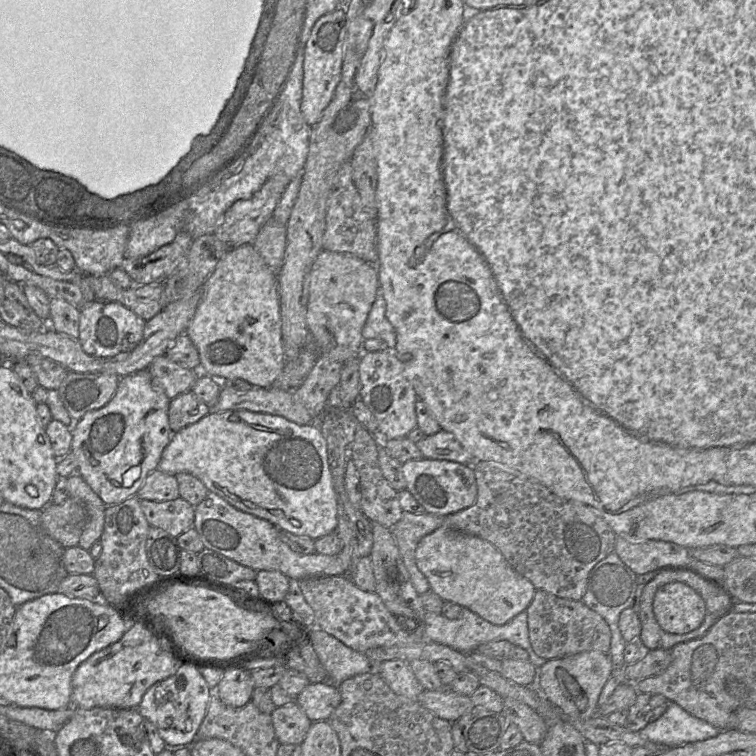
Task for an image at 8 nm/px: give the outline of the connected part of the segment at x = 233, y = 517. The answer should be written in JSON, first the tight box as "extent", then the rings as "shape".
{"extent":[193,491,345,580],"shape":[[[210,491],[206,498],[195,507],[193,528],[199,534],[205,548],[214,550],[256,571],[279,571],[289,579],[296,580],[345,574],[345,569],[336,556],[319,553],[304,555],[294,552],[281,540],[279,529],[272,523],[236,509]]]}

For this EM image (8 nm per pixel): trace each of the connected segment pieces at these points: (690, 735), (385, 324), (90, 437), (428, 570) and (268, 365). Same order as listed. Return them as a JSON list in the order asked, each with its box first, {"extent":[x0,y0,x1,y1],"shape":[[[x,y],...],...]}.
[{"extent":[639,701,720,749],"shape":[[[669,701],[667,710],[660,718],[639,731],[642,737],[666,749],[704,741],[716,737],[720,732],[672,701]]]},{"extent":[362,283,396,349],"shape":[[[379,283],[379,289],[377,293],[377,297],[375,299],[375,302],[373,303],[373,306],[369,312],[367,321],[363,327],[362,335],[364,340],[366,339],[379,339],[384,341],[388,348],[395,349],[396,346],[396,332],[392,324],[389,322],[389,320],[386,317],[386,301],[383,296],[382,290],[380,288]]]},{"extent":[71,369,174,506],"shape":[[[148,369],[140,370],[120,377],[112,399],[102,408],[87,412],[72,427],[71,452],[76,457],[77,470],[106,506],[119,504],[130,497],[136,497],[146,477],[158,468],[162,453],[174,434],[168,418],[170,401],[164,389],[153,380]]]},{"extent":[416,526,536,625],"shape":[[[441,526],[424,536],[416,548],[416,564],[427,578],[431,590],[444,602],[466,607],[494,625],[503,625],[520,614],[531,604],[536,589],[532,582],[518,573],[503,554],[490,542],[459,530]]]},{"extent":[185,243,285,388],"shape":[[[251,243],[231,248],[219,260],[215,270],[201,287],[201,300],[185,334],[199,352],[203,375],[227,380],[243,379],[255,387],[270,388],[281,374],[285,356],[278,275],[264,262]]]}]

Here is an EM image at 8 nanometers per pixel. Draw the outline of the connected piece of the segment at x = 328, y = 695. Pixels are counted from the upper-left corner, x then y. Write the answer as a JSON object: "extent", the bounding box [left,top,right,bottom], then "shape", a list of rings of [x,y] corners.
{"extent":[295,682,341,722],"shape":[[[331,682],[309,684],[295,697],[295,703],[312,722],[328,720],[341,702],[338,686]]]}

